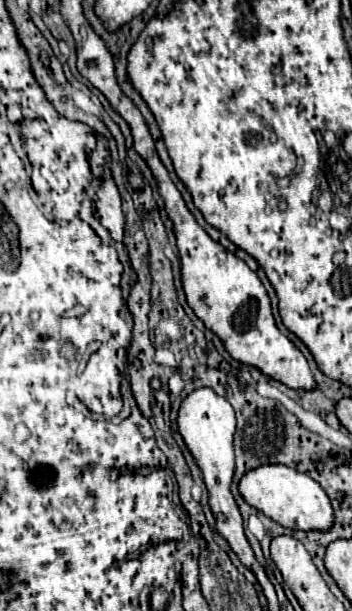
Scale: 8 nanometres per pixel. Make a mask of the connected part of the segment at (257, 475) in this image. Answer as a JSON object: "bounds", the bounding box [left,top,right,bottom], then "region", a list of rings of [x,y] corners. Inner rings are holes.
{"bounds":[239,465,333,531],"region":[[[261,465],[247,471],[239,481],[239,493],[245,503],[263,511],[283,527],[301,531],[325,531],[333,525],[333,509],[321,485],[305,473],[299,473],[297,469],[291,469],[287,465]]]}

